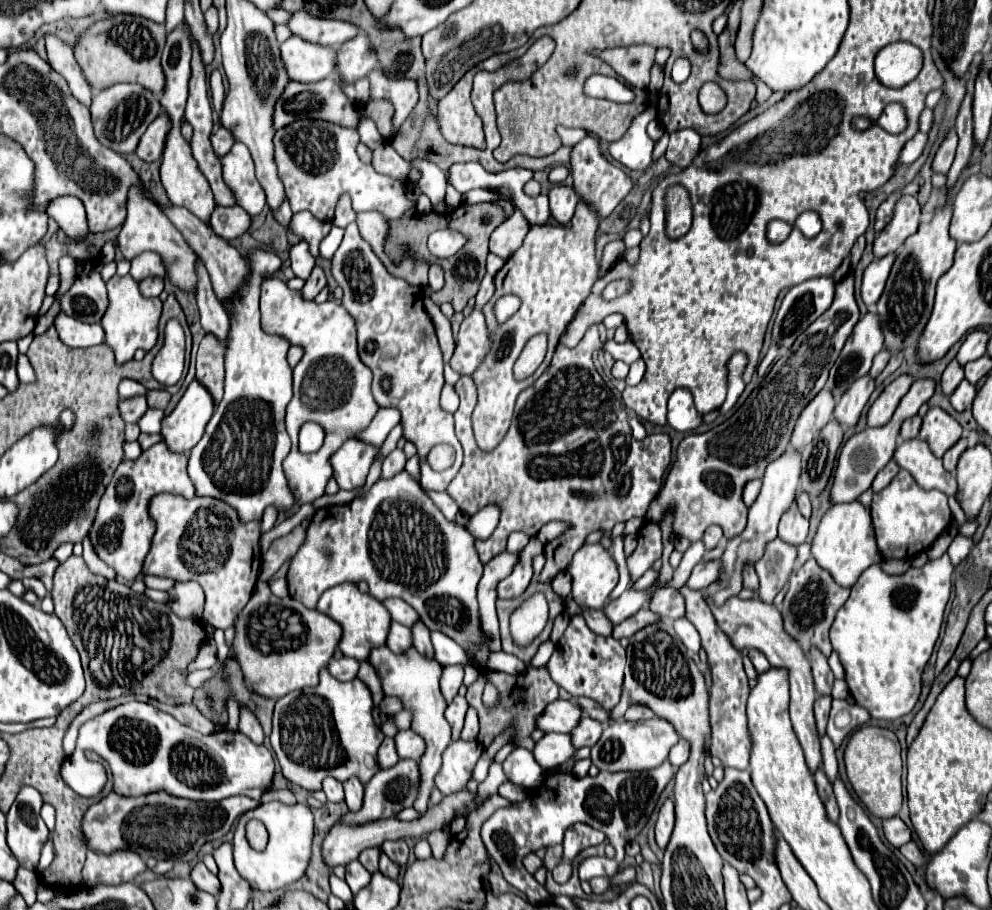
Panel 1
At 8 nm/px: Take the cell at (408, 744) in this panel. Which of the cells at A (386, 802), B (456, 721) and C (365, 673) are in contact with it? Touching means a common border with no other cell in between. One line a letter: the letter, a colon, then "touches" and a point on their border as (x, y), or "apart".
A: touches (409, 759)
B: apart
C: apart

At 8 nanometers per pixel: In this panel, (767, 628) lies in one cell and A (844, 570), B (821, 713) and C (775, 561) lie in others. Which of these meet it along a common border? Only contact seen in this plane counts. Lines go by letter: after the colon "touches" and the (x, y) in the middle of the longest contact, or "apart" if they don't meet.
A: apart
B: touches (814, 716)
C: touches (762, 599)

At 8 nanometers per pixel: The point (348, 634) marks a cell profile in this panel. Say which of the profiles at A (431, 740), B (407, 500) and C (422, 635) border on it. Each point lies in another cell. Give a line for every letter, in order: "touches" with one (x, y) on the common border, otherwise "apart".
A: touches (372, 649)
B: touches (332, 587)
C: apart

